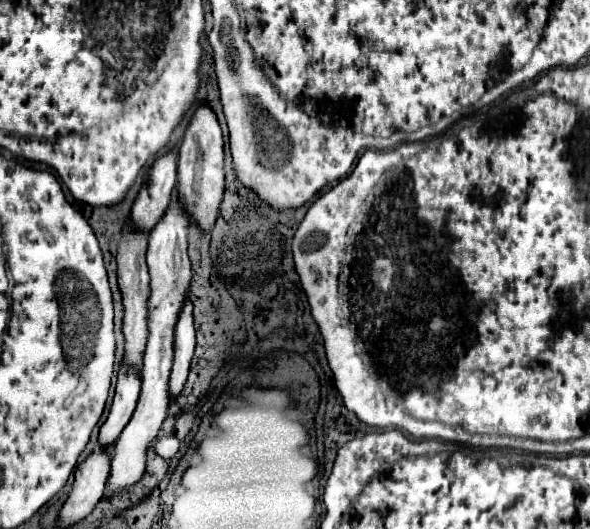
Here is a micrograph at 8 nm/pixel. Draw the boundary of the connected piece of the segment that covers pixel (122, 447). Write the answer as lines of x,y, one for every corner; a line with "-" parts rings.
177,199
171,201
169,211
165,213
165,219
153,229
153,235
149,235
149,249
147,249
147,265
149,265
149,277
151,277
151,291
147,299
147,347
143,355
143,387
139,395
137,409
119,435
119,441
113,447
113,463
111,463
111,477
107,483
107,489
111,493
133,485
141,479
145,471
145,451
155,441
163,419
167,417
169,407
169,375
173,365
173,341
175,341
175,325
179,321
179,313
183,309
183,303
189,295
189,283
191,283
191,263
187,257
187,233
189,223
185,223
185,215
181,215
181,205

